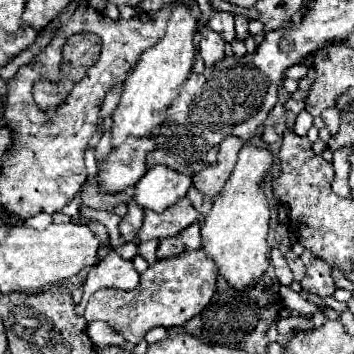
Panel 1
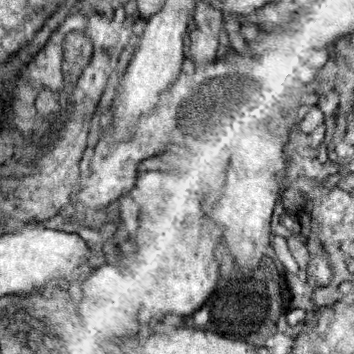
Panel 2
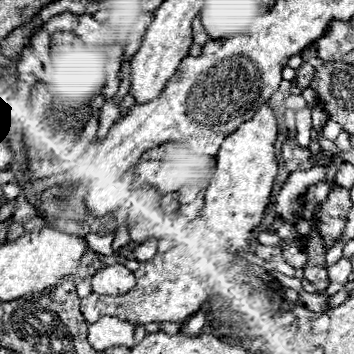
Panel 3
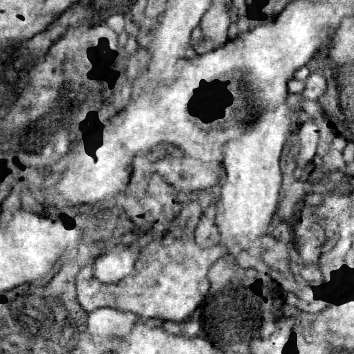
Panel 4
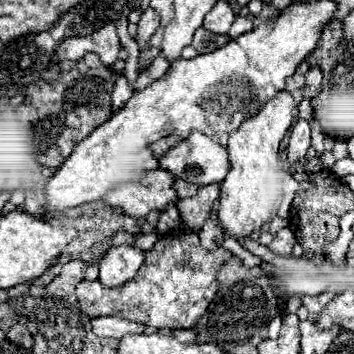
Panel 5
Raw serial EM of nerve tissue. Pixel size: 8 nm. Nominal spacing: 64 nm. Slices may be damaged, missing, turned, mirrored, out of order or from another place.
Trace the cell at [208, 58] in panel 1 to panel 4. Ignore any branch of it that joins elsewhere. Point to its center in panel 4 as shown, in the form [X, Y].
[215, 25]

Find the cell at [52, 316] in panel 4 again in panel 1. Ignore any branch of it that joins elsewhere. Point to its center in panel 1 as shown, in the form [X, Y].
[49, 345]

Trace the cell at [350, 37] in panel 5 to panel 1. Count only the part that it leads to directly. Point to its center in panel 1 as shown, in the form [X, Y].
[337, 68]

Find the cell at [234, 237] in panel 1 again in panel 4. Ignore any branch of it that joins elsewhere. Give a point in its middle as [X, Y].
[247, 205]

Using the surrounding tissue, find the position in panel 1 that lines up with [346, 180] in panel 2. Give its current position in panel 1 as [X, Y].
[342, 184]

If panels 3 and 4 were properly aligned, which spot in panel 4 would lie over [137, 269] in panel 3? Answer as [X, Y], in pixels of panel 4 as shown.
[140, 259]

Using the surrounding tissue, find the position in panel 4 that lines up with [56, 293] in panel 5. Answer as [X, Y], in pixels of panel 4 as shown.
[55, 291]

